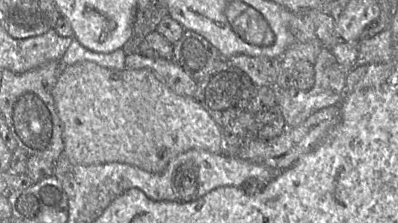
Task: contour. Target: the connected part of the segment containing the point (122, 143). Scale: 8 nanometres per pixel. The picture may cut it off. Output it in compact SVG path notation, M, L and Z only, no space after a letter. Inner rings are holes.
M91 61L77 62L63 68L52 95L63 127L62 155L73 164L120 162L160 173L171 159L190 149L225 152L222 130L208 112L193 98L174 93L149 69L115 70Z

